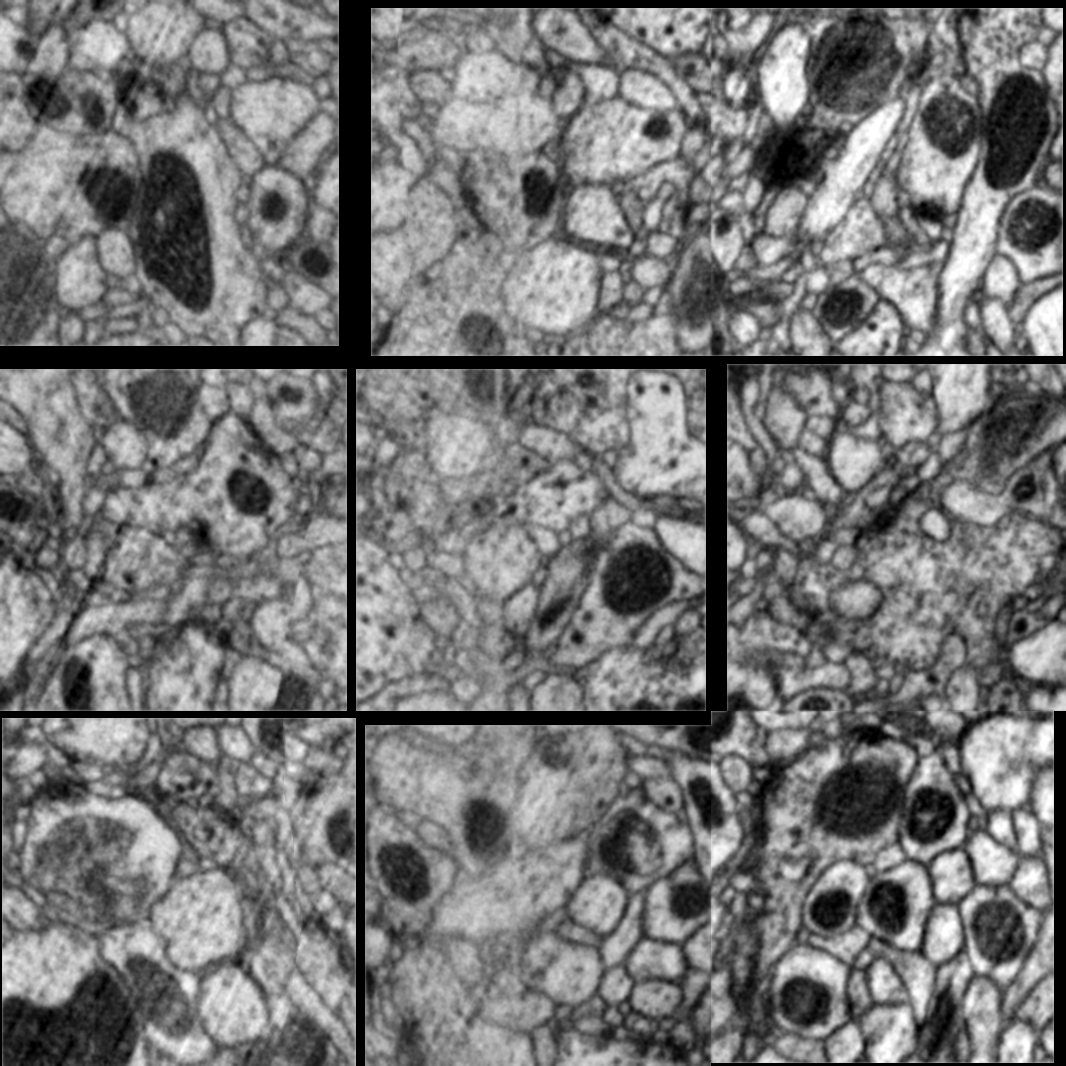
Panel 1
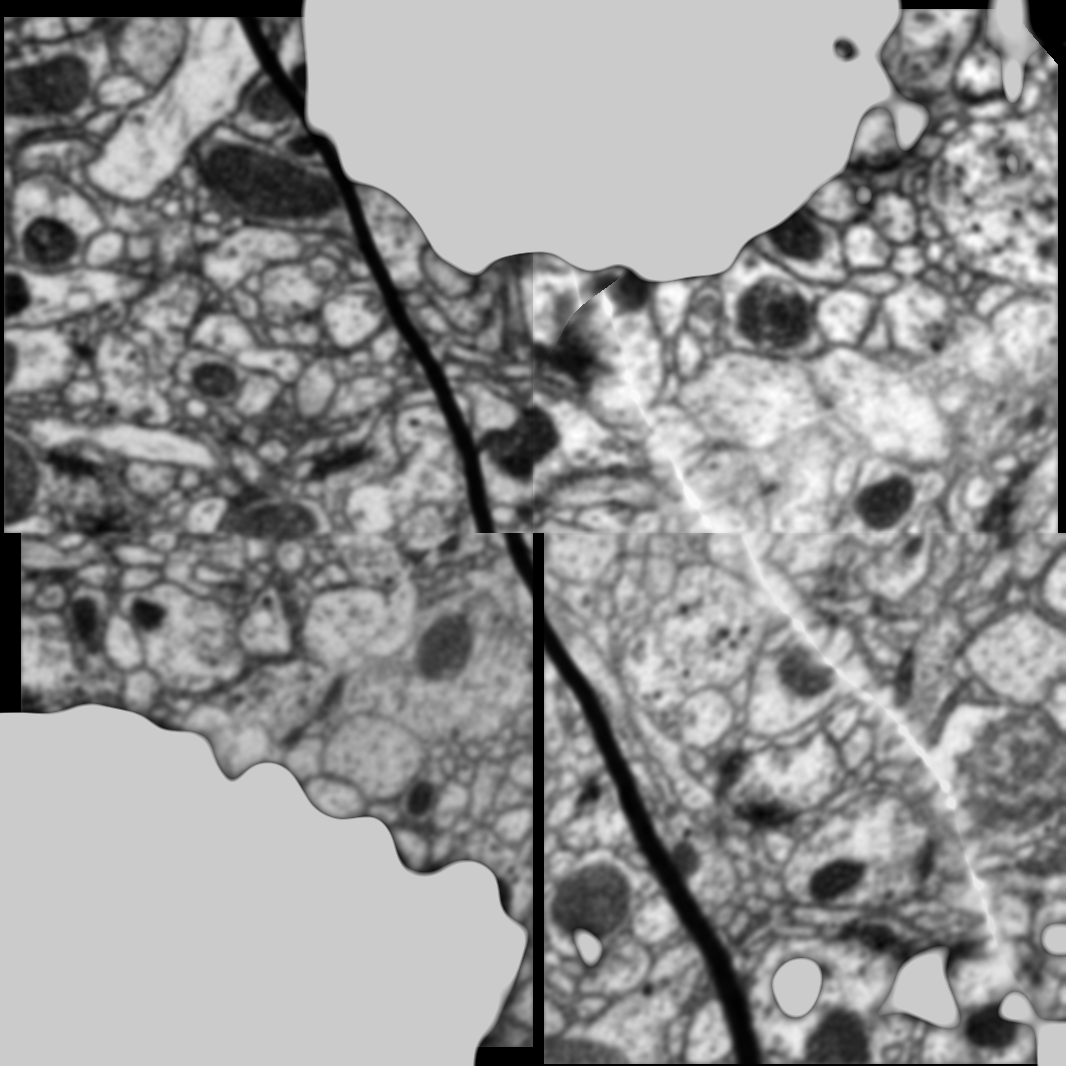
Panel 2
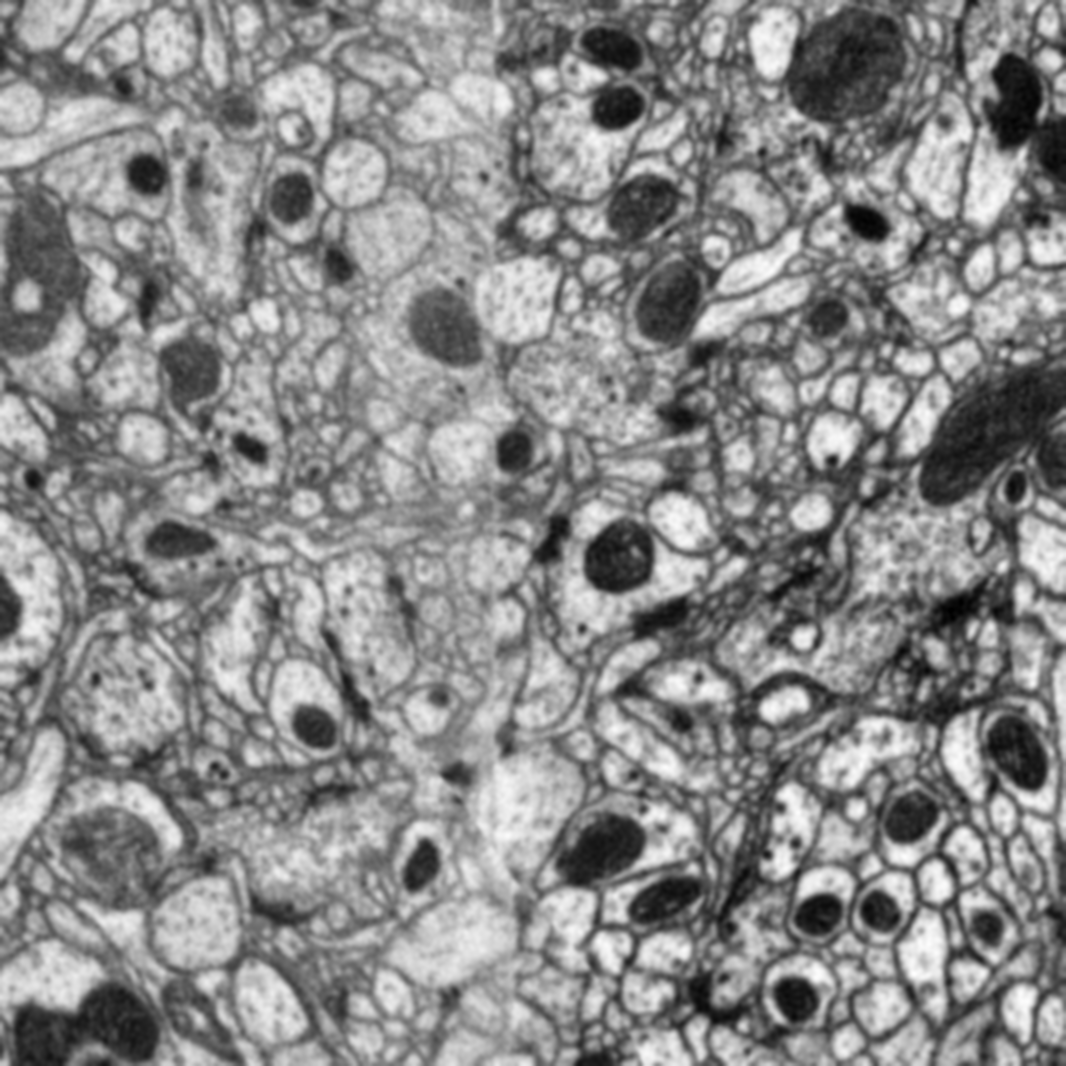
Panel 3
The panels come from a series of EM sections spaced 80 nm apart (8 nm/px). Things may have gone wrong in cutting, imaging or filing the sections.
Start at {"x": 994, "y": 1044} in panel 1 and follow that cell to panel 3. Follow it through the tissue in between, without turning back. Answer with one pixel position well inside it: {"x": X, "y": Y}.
{"x": 970, "y": 975}

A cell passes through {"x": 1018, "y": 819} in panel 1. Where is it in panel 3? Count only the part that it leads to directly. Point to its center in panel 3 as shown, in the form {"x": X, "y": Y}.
{"x": 1005, "y": 816}

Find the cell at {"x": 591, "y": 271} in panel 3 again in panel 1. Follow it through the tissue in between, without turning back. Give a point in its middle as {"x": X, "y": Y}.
{"x": 651, "y": 271}

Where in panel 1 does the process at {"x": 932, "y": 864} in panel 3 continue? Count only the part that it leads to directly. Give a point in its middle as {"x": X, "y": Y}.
{"x": 953, "y": 875}

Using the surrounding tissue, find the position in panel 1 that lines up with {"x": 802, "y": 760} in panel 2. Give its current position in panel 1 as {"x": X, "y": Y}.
{"x": 204, "y": 697}

